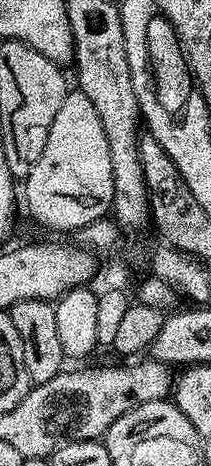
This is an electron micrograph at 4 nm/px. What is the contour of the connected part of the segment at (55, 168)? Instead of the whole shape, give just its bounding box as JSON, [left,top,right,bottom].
[24,88,114,232]

